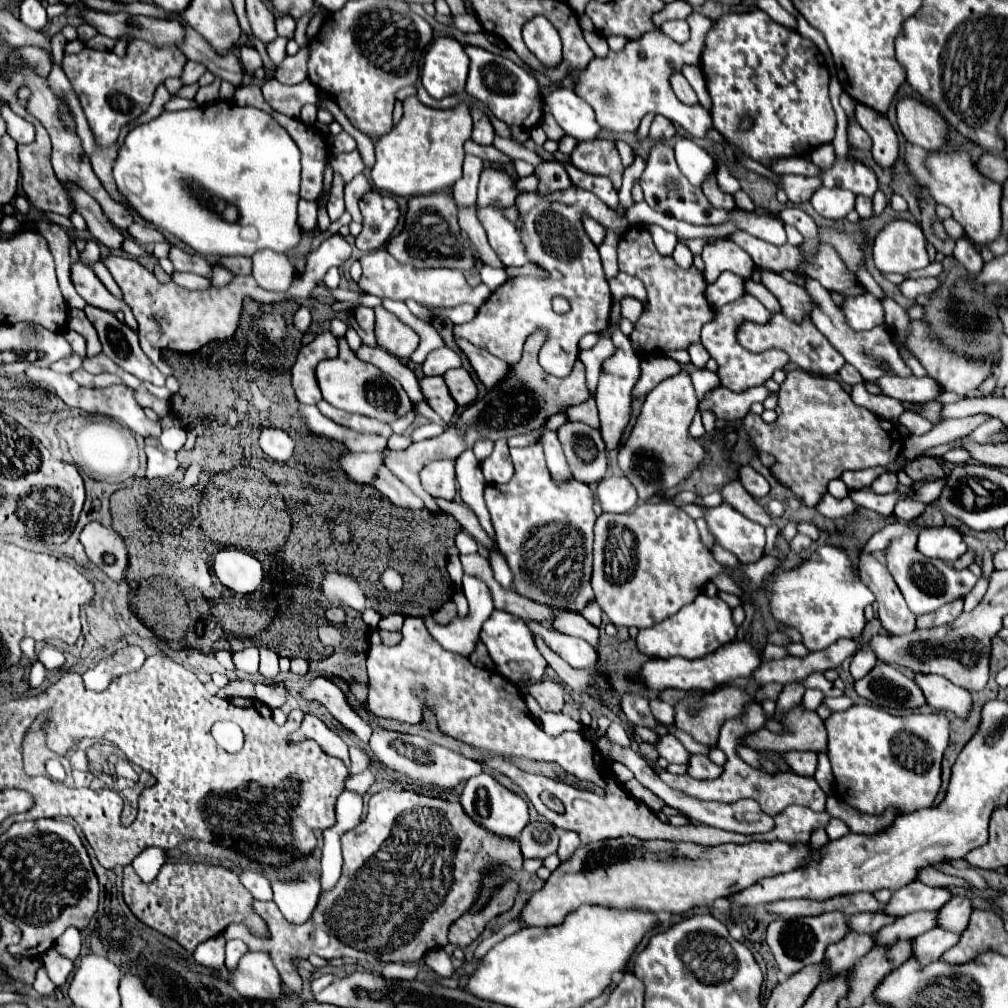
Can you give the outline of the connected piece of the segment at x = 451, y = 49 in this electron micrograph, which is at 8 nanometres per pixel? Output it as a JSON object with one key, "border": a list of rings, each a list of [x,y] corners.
{"border":[[[437,37],[427,47],[421,83],[433,99],[461,93],[467,79],[467,65],[467,55],[457,39]]]}

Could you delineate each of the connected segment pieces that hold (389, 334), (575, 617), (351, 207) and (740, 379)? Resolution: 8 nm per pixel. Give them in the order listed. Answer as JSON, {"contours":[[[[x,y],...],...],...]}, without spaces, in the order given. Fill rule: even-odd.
{"contours":[[[[381,305],[375,307],[375,317],[377,345],[399,359],[407,359],[417,349],[419,335]]],[[[555,611],[555,629],[567,635],[585,639],[591,647],[599,651],[599,629],[583,619],[581,613],[559,613]],[[593,629],[593,631],[591,631]]],[[[359,173],[357,177],[353,177],[347,185],[345,185],[345,211],[353,217],[353,221],[359,221],[361,223],[361,213],[359,213],[359,199],[371,191],[371,185],[369,181],[365,179],[363,173]]],[[[745,295],[739,301],[733,301],[729,305],[725,305],[725,307],[715,309],[715,317],[707,325],[703,325],[703,329],[701,329],[701,345],[707,349],[711,359],[715,359],[717,365],[719,365],[717,367],[717,377],[721,381],[721,387],[731,389],[733,393],[741,393],[741,391],[751,389],[755,385],[763,385],[767,379],[773,377],[773,373],[777,369],[787,367],[787,363],[789,363],[787,353],[783,353],[779,349],[773,349],[773,351],[767,351],[767,353],[751,353],[751,351],[743,349],[739,345],[737,337],[735,337],[741,323],[751,321],[751,323],[765,325],[769,319],[771,319],[771,313],[763,307],[763,303],[757,301],[753,295]]]]}

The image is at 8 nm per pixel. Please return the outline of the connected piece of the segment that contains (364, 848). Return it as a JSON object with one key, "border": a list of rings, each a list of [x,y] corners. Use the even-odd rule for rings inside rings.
{"border":[[[379,791],[369,799],[369,813],[357,829],[347,831],[341,837],[343,845],[343,873],[337,885],[321,893],[319,903],[313,915],[305,921],[305,925],[289,923],[275,901],[253,900],[255,913],[267,923],[269,937],[253,935],[245,925],[231,923],[225,929],[227,939],[241,939],[247,943],[249,951],[265,951],[271,955],[281,981],[299,995],[303,982],[298,969],[293,967],[291,959],[309,955],[319,955],[323,959],[333,957],[351,957],[357,961],[381,961],[381,963],[415,963],[425,957],[429,949],[447,945],[447,931],[453,921],[457,921],[463,913],[467,913],[479,897],[483,887],[483,879],[489,871],[497,871],[503,867],[511,867],[513,871],[521,869],[523,857],[519,853],[517,841],[495,841],[495,837],[487,837],[483,829],[479,829],[465,813],[459,801],[445,801],[439,797],[429,797],[421,791]]]}

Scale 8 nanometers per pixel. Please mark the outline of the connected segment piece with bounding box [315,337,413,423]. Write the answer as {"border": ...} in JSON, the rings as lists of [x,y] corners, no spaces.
{"border":[[[345,337],[337,339],[339,355],[329,361],[321,361],[315,369],[315,377],[319,383],[319,389],[323,393],[323,399],[331,403],[333,407],[347,411],[347,413],[359,413],[365,417],[377,417],[379,421],[391,423],[405,413],[413,411],[413,403],[403,391],[403,387],[393,379],[387,377],[381,369],[377,369],[371,363],[365,363],[355,357],[355,353],[349,349]]]}

